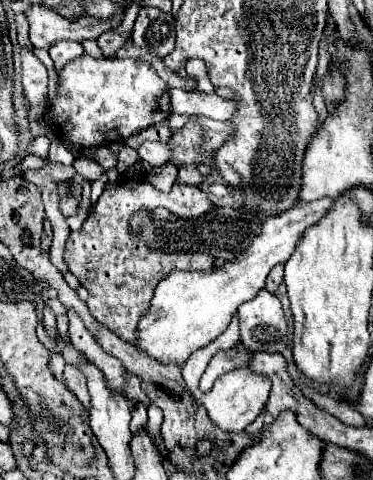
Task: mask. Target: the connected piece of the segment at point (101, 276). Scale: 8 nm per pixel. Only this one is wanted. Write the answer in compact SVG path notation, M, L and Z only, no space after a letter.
M139 183L135 189L127 191L123 187L117 187L113 191L103 191L103 195L99 197L99 201L93 205L87 221L83 223L85 227L81 227L79 231L71 231L67 245L65 245L65 253L63 259L69 267L69 271L79 279L79 283L89 291L89 299L87 299L87 307L91 309L93 317L97 317L109 331L113 331L117 337L121 337L123 341L129 343L137 343L137 323L149 313L149 301L153 299L153 291L157 287L157 283L171 273L173 269L179 271L201 271L201 269L209 269L213 265L213 257L205 255L205 253L163 253L163 251L151 251L145 243L141 243L139 237L131 237L129 235L129 225L127 219L131 217L133 211L141 209L141 207L167 207L173 215L177 217L199 217L203 213L207 213L213 205L207 197L205 191L201 191L199 187L189 187L189 185L179 185L175 183L171 193L161 193L155 187L151 187L149 183Z

